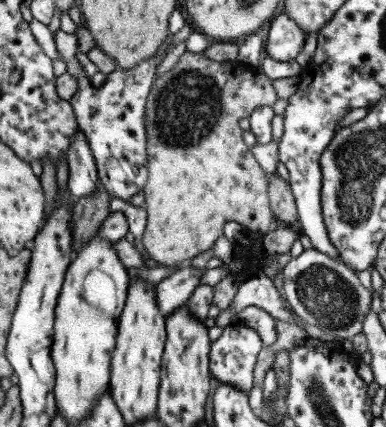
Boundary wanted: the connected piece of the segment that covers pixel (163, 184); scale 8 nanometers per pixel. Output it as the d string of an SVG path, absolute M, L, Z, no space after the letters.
M186 51L182 54L171 70L162 74L152 83L149 95L145 102L144 126L147 130L147 160L149 160L149 177L144 185L145 202L143 208L147 210L148 218L145 231L142 235L143 245L159 267L179 269L179 265L186 260L212 249L213 244L223 235L223 226L228 221L240 223L252 232L264 235L269 231L274 214L271 211L268 195L269 180L259 163L255 160L251 148L246 145L243 139L243 129L239 126L239 120L249 118L259 106L273 106L278 100L273 80L267 77L261 69L245 66L237 61L218 62L210 60L207 56L197 51Z

